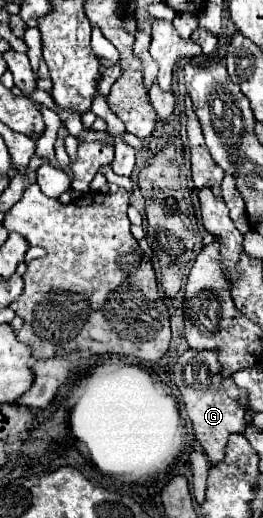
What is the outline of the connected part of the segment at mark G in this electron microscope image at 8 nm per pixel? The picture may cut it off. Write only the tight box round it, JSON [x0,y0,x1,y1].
[173,348,247,464]

